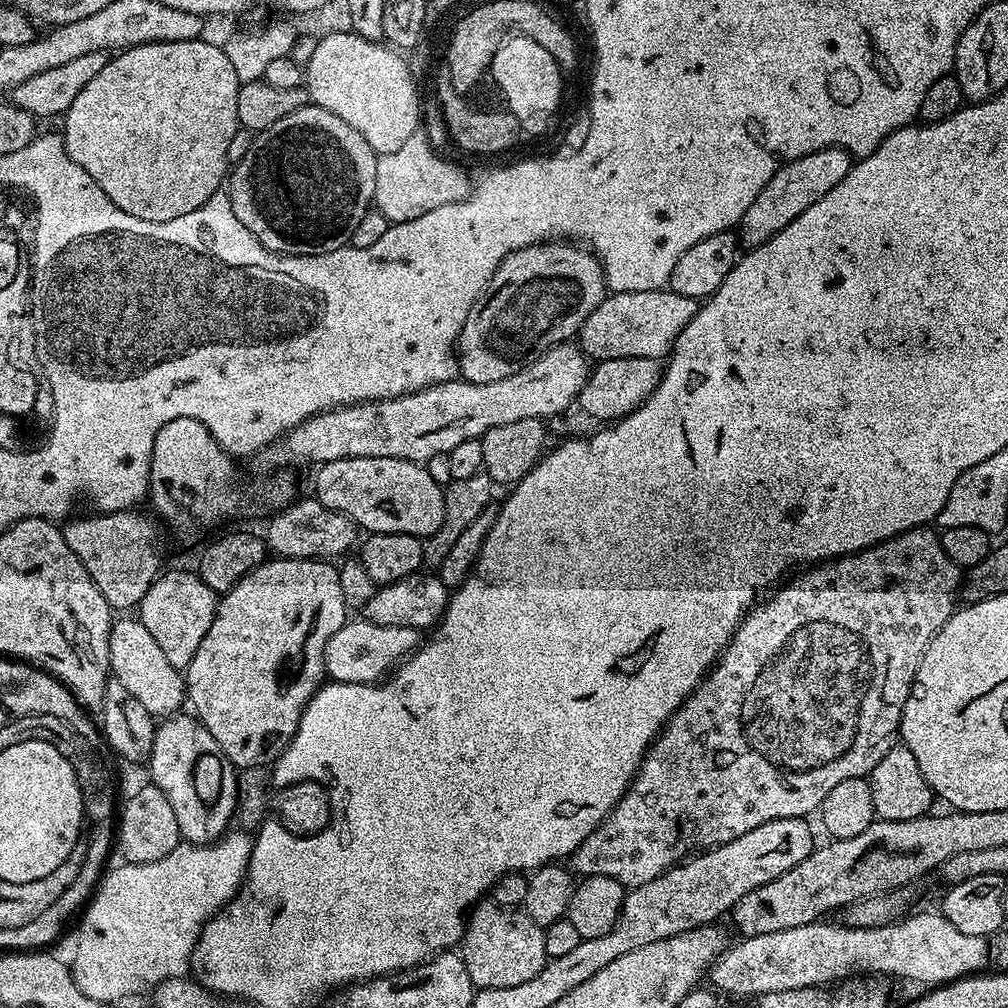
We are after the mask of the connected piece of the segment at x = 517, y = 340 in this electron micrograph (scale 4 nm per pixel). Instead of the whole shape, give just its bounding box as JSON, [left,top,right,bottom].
[454,238,605,384]

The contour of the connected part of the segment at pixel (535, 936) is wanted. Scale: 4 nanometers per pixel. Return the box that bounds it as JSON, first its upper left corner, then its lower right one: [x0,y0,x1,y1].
[458,902,548,988]

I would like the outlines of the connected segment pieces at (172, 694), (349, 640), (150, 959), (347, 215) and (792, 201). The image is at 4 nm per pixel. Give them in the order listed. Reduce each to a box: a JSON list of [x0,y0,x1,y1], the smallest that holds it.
[[110,618,186,718],[324,618,421,684],[70,830,253,1005],[226,102,378,256],[738,148,853,246]]

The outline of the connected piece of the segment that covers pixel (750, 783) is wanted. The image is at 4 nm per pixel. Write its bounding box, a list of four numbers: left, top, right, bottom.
[570,527,962,890]

